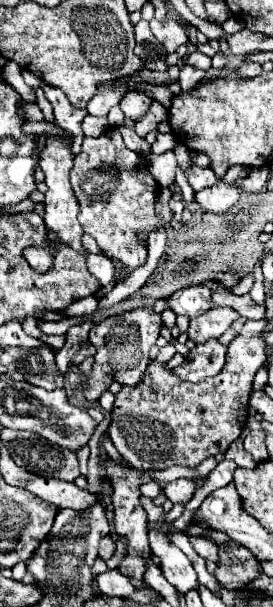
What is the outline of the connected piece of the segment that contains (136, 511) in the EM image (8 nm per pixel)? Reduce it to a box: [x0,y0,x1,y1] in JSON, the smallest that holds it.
[104,457,217,580]

